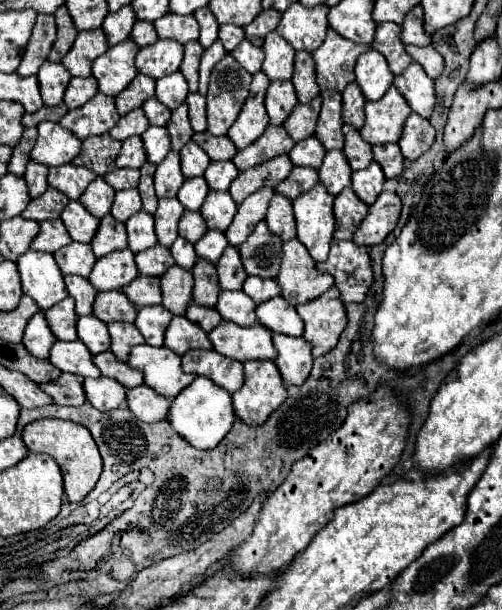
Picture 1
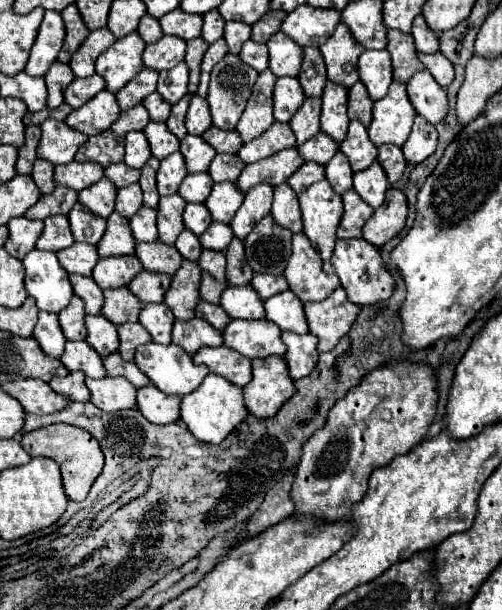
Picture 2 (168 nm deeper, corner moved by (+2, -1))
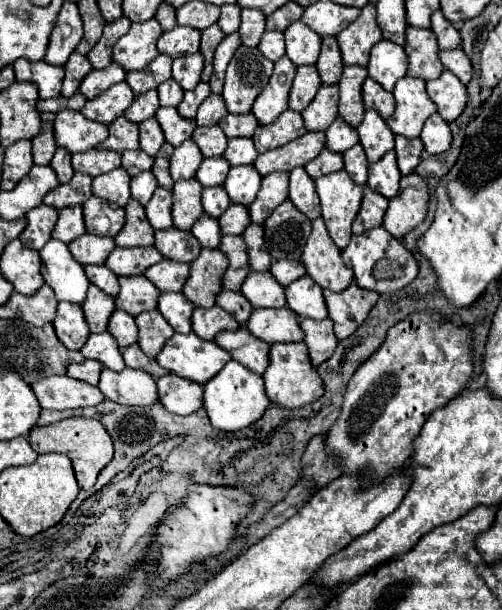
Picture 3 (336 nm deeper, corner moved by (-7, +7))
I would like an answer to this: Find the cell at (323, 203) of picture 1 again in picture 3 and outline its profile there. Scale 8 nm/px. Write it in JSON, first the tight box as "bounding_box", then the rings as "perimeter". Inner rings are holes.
{"bounding_box":[316,169,366,249],"perimeter":[[[342,169],[338,173],[316,179],[316,191],[322,203],[322,219],[326,221],[332,241],[344,249],[350,241],[350,225],[360,209],[366,185],[356,185]]]}

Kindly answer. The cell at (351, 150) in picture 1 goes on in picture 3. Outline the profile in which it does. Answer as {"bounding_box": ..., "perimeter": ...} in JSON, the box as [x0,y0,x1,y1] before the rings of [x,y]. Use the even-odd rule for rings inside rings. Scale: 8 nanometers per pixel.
{"bounding_box":[356,111,394,163],"perimeter":[[[366,111],[362,123],[356,127],[360,133],[360,145],[366,151],[370,163],[376,163],[386,151],[394,149],[394,133],[378,111]]]}

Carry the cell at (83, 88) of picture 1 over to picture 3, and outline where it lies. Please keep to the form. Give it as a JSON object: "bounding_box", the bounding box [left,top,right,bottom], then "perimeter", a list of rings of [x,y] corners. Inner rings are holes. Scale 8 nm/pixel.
{"bounding_box":[80,63,126,99],"perimeter":[[[110,63],[108,67],[104,69],[92,69],[82,85],[80,85],[80,91],[88,97],[88,99],[94,99],[96,95],[100,95],[102,91],[106,91],[108,87],[112,87],[114,83],[120,83],[126,79],[126,71],[118,65],[118,63]]]}

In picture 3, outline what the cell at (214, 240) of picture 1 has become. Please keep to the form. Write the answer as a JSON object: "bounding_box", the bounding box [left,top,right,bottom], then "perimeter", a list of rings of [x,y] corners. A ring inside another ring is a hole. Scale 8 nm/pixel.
{"bounding_box":[218,205,250,235],"perimeter":[[[230,205],[226,209],[226,213],[218,219],[220,221],[220,229],[222,235],[242,235],[244,229],[250,225],[250,215],[248,215],[248,207],[240,207],[240,205]]]}

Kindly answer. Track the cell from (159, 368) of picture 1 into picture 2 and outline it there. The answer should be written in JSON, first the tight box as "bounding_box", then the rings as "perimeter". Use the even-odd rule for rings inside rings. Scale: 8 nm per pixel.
{"bounding_box":[135,343,209,395],"perimeter":[[[147,343],[135,351],[137,367],[151,379],[151,383],[167,395],[187,395],[195,391],[209,369],[195,365],[177,345]]]}

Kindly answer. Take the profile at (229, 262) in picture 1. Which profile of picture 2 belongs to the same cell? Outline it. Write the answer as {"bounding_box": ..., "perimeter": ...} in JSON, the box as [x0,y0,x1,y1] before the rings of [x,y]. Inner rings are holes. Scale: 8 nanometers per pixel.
{"bounding_box":[225,239,253,285],"perimeter":[[[233,239],[225,251],[225,257],[227,257],[227,283],[229,285],[247,285],[251,281],[253,273],[245,261],[243,241]]]}

